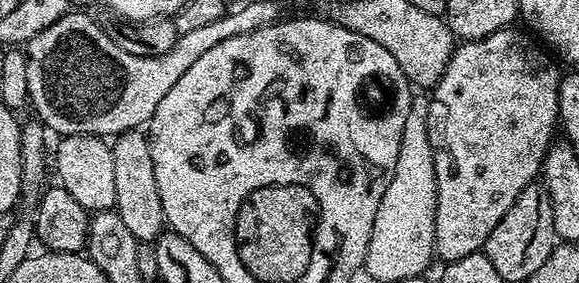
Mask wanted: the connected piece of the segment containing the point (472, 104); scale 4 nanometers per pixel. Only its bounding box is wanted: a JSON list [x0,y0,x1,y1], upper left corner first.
[428,28,561,263]

